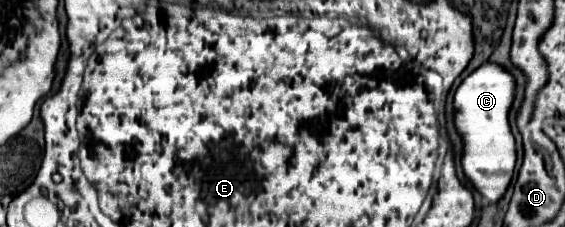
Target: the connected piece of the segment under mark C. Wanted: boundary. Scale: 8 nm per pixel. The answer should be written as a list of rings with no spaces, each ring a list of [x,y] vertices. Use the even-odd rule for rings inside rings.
[[[487,62],[469,74],[455,92],[455,126],[463,134],[463,172],[489,202],[499,202],[511,184],[517,146],[509,124],[511,104],[515,100],[515,76],[503,66]]]

